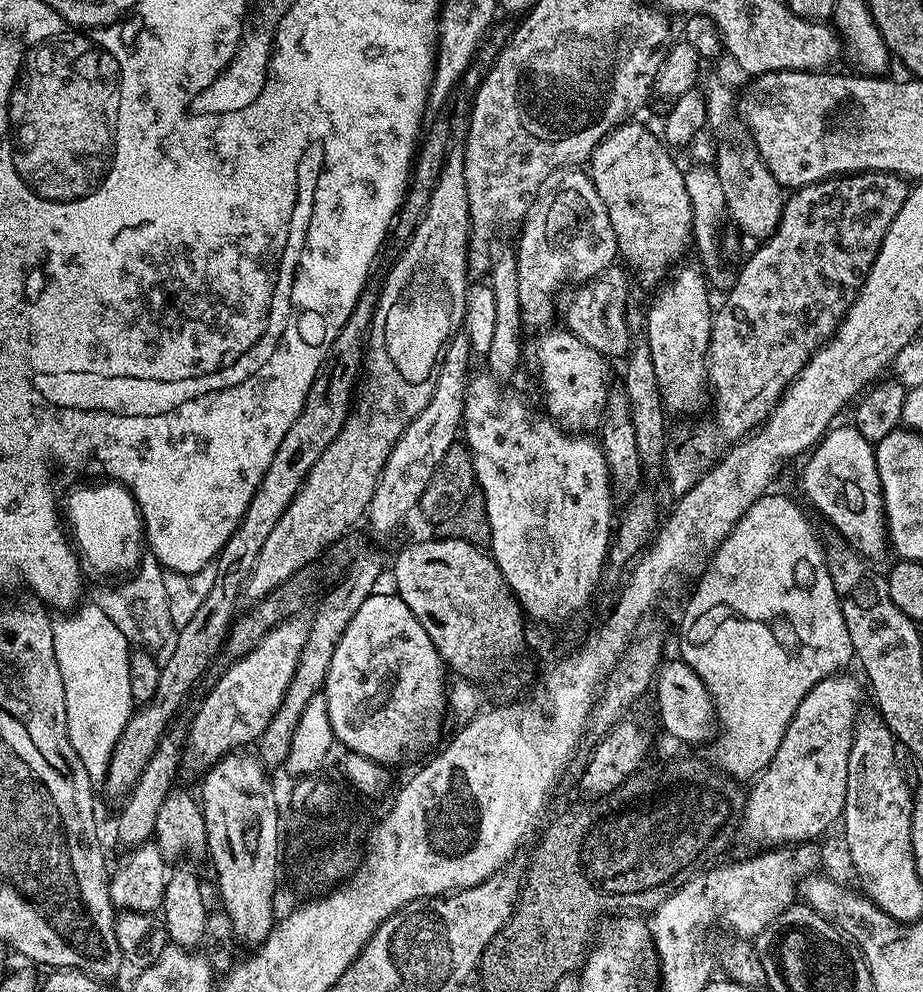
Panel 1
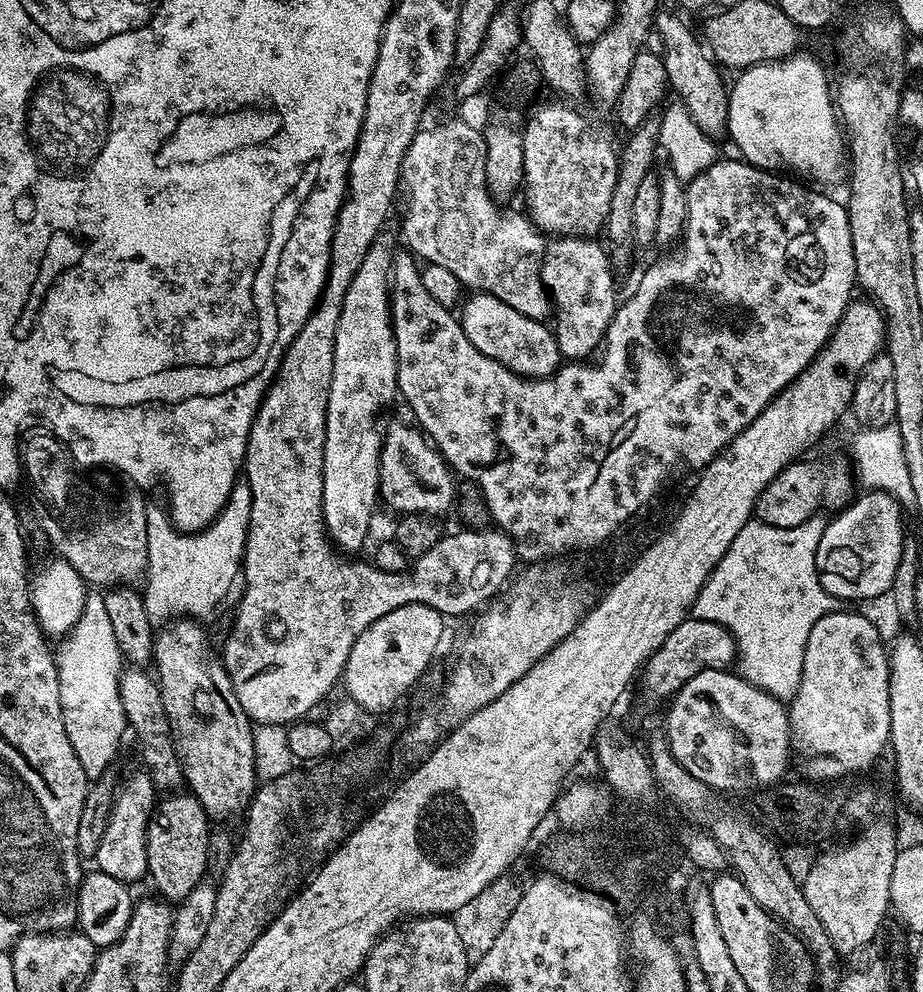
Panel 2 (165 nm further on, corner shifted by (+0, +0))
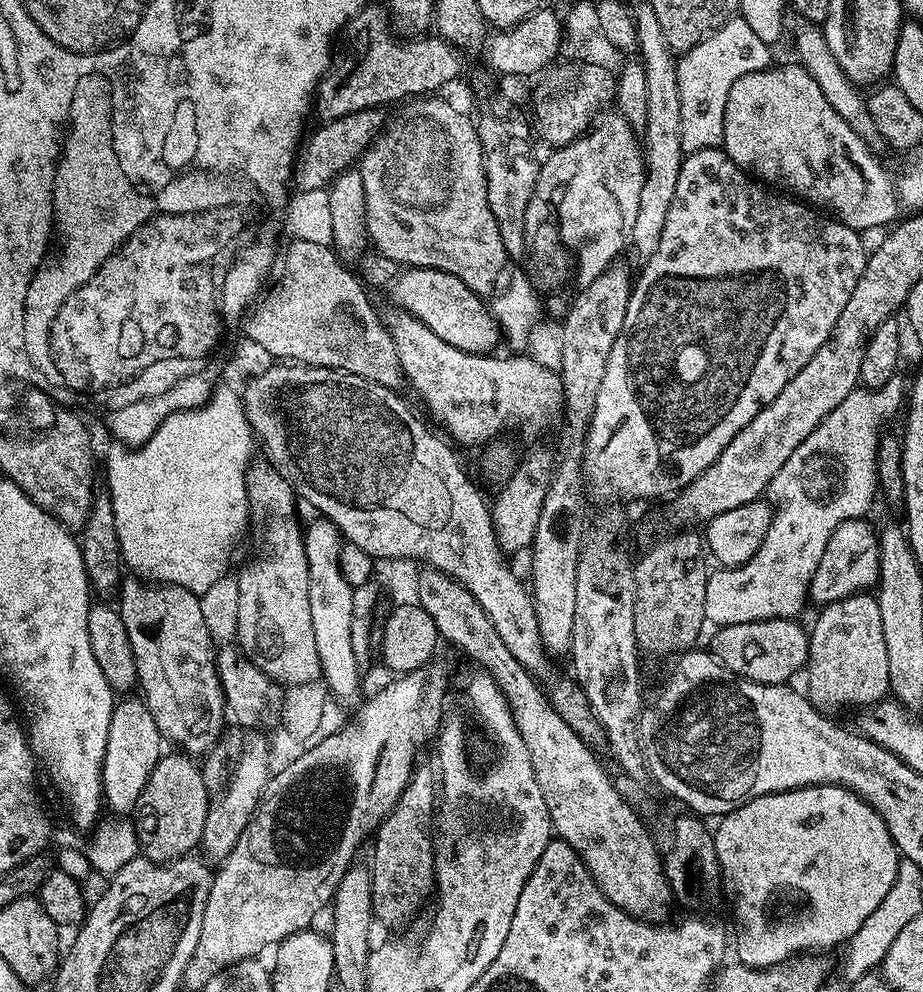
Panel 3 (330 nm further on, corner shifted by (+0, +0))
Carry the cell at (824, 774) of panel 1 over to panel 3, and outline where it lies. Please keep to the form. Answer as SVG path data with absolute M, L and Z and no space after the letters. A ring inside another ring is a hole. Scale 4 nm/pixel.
M859 594L823 605L820 617L810 624L806 695L825 714L851 704L877 704L889 695L885 635L877 597Z

